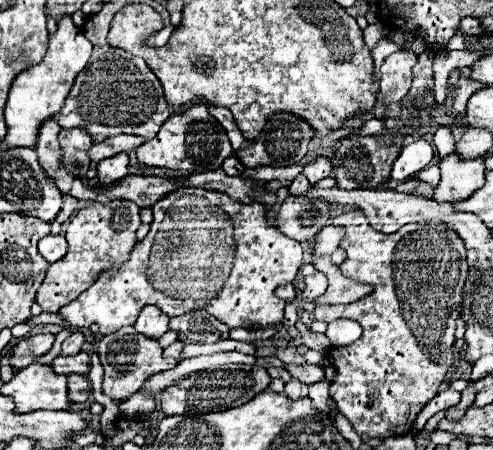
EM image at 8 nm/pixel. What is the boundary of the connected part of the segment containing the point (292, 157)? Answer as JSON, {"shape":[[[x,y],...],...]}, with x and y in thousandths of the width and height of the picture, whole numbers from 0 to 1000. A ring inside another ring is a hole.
{"shape":[[[424,231],[420,244],[424,244],[424,253],[456,284],[456,293],[460,293],[460,302],[465,302],[465,311],[469,311],[473,338],[477,338],[477,347],[489,356],[489,364],[493,364],[497,373],[590,369],[590,364],[602,364],[602,360],[611,360],[611,356],[619,351],[623,324],[627,324],[627,316],[631,316],[631,307],[635,307],[635,289],[631,289],[631,280],[627,280],[619,267],[611,267],[611,262],[602,262],[602,258],[594,258],[594,253],[582,253],[582,249],[566,249],[566,253],[558,253],[558,258],[546,262],[542,280],[533,284],[533,293],[529,293],[525,307],[517,307],[517,311],[497,311],[497,307],[489,302],[489,293],[481,289],[481,276],[477,276],[477,267],[473,267],[473,258],[469,258],[469,249],[465,249],[460,240]]]}

